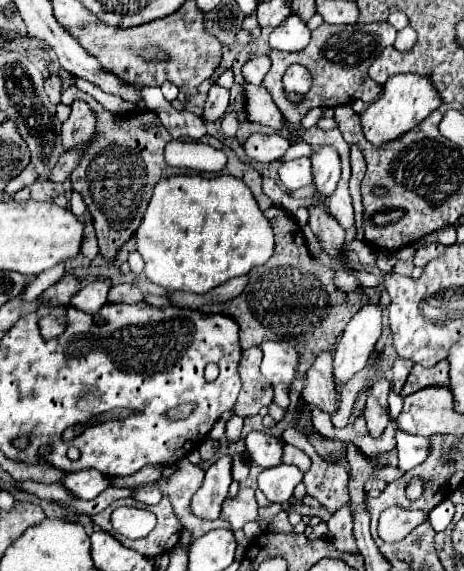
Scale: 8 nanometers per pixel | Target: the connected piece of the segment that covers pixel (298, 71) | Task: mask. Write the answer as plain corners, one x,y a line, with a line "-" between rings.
298,64
287,69
282,81
287,92
305,94
310,89
310,75
306,75
306,68

